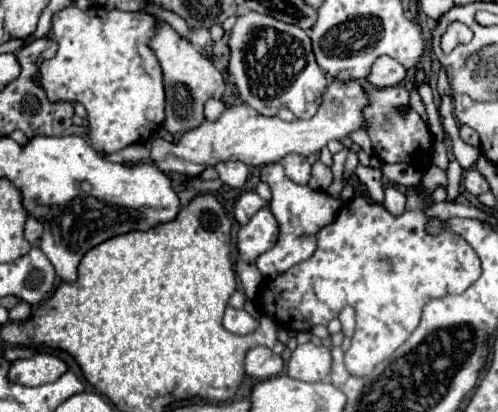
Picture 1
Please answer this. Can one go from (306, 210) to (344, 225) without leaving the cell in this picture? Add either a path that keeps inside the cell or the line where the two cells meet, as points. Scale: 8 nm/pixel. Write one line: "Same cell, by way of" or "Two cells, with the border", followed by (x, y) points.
Two cells, with the border (295, 265), (310, 259), (315, 254), (315, 249), (317, 248), (316, 234), (323, 227), (334, 222), (335, 217), (338, 215), (338, 210), (343, 205)

